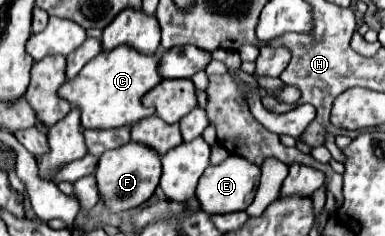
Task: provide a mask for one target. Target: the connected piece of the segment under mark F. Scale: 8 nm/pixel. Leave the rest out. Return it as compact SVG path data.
M128 141L124 147L104 151L104 155L98 161L98 169L96 169L98 191L102 195L102 201L106 203L106 207L112 213L136 209L138 205L148 201L152 197L154 189L158 187L160 175L162 175L160 155L154 149L150 149L148 145L136 143L136 141Z

